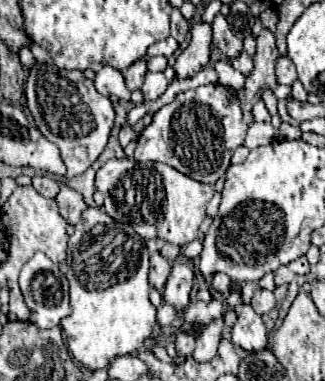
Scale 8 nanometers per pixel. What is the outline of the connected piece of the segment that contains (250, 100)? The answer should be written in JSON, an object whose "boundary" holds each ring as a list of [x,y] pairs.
{"boundary":[[[262,29],[260,35],[256,37],[256,55],[254,55],[254,71],[252,75],[246,77],[246,85],[240,91],[238,99],[240,99],[240,107],[244,111],[244,121],[248,125],[254,123],[252,119],[252,105],[260,99],[260,91],[262,89],[274,89],[276,87],[276,75],[274,75],[274,65],[278,55],[276,43],[274,43],[274,33],[270,29]]]}

